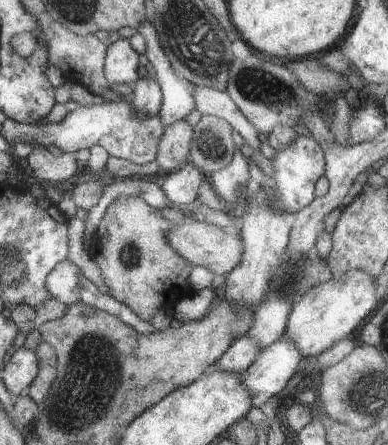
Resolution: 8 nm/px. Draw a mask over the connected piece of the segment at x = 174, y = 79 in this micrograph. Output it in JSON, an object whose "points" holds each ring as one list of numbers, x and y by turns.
{"points":[[148,19,141,23,137,32,145,38,145,54,156,69,158,84,163,94,159,114,165,128,168,128,174,122,188,116,196,108,193,97,196,86,178,75,172,68,159,43,157,32]]}

